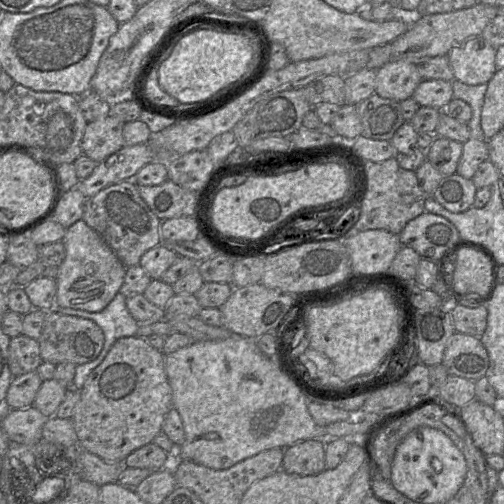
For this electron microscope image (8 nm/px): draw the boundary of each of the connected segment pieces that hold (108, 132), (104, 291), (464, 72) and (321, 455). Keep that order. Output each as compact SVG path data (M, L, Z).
M113 115L87 122L82 138L82 153L99 163L120 150L125 146L123 125L124 122Z
M82 219L66 229L62 242L66 254L58 266L55 306L100 312L108 306L116 294L125 291L124 277L127 267L101 235Z
M481 35L472 36L447 54L454 79L467 85L488 83L498 70L496 50Z
M306 439L284 449L282 470L288 473L309 476L316 475L325 467L325 441Z

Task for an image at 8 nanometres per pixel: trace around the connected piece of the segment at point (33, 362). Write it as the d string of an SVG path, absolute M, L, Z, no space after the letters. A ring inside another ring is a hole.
M24 335L11 338L8 364L13 377L36 371L42 362L37 340Z

